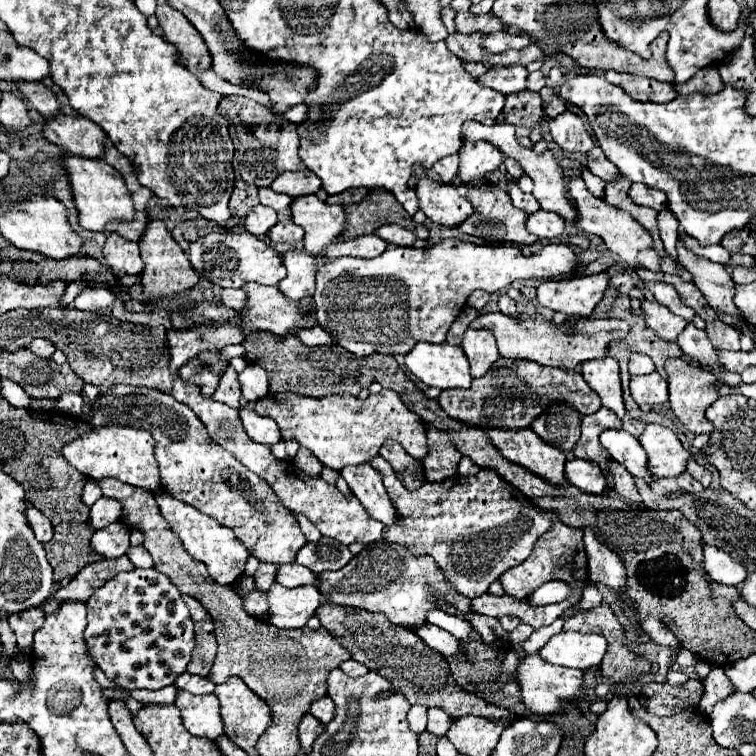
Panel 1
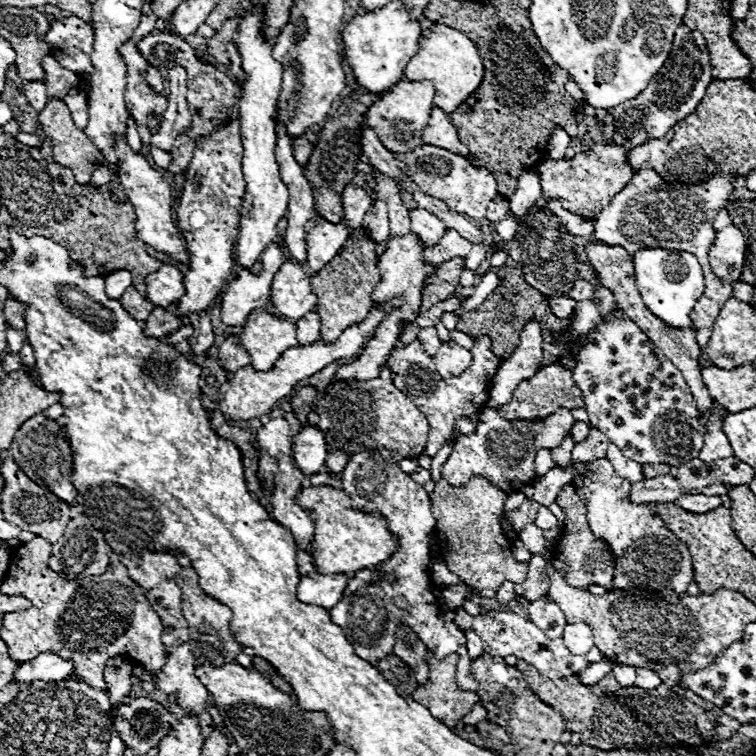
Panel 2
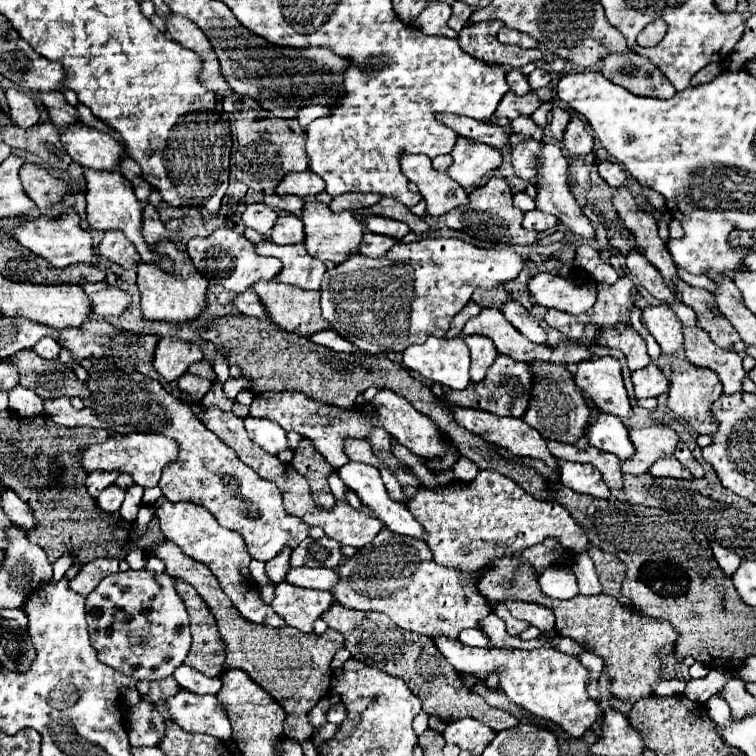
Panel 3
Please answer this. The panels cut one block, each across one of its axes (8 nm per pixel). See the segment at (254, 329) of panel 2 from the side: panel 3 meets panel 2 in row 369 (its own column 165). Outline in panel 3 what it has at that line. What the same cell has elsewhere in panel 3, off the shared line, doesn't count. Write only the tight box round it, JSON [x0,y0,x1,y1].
[84,170,174,270]

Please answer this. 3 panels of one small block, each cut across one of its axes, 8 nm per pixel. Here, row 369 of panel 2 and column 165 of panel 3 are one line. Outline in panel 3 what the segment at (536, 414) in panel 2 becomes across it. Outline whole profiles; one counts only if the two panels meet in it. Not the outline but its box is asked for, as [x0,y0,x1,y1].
[154,540,344,742]

